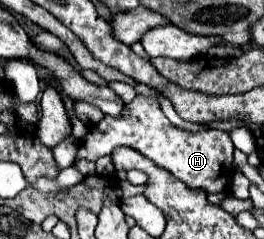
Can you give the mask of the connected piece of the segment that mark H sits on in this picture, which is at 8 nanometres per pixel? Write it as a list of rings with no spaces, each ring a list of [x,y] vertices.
[[[138,95],[132,103],[128,103],[124,111],[128,113],[128,117],[124,117],[124,119],[114,119],[114,117],[108,117],[106,115],[100,123],[90,125],[88,135],[78,145],[78,155],[76,157],[78,159],[84,157],[84,159],[90,159],[90,161],[96,161],[102,155],[110,155],[114,147],[126,145],[126,147],[132,147],[132,149],[140,151],[144,157],[152,159],[158,167],[170,171],[176,179],[184,181],[190,189],[204,189],[206,193],[228,193],[228,177],[232,173],[232,161],[234,161],[234,155],[232,153],[234,153],[234,145],[232,145],[230,135],[226,131],[210,129],[210,131],[202,131],[202,133],[190,133],[190,131],[178,129],[178,127],[174,127],[164,117],[158,101],[152,99],[152,97],[144,97],[144,95]]]

